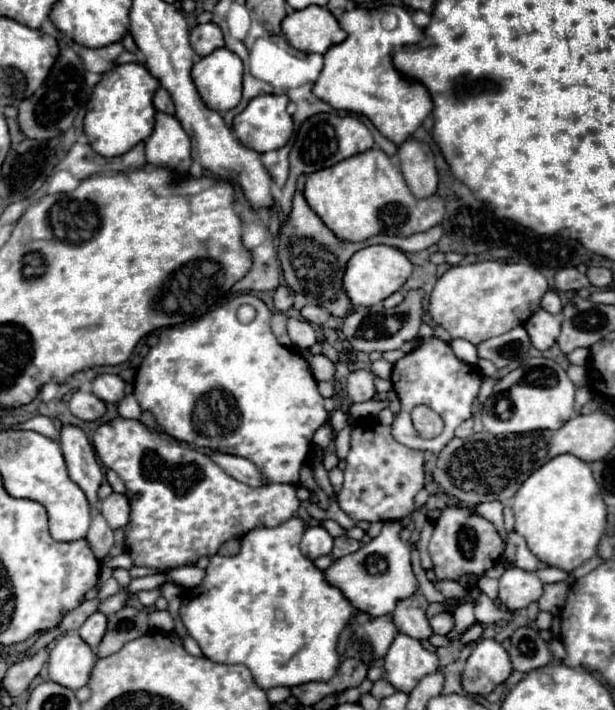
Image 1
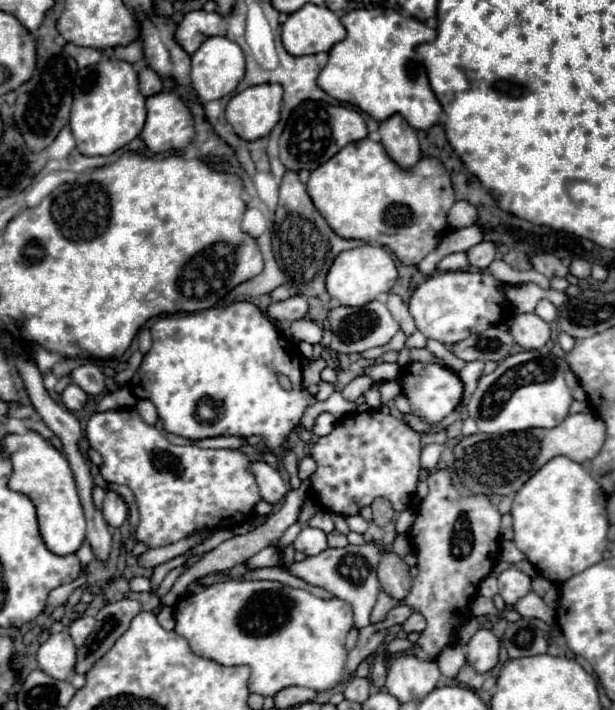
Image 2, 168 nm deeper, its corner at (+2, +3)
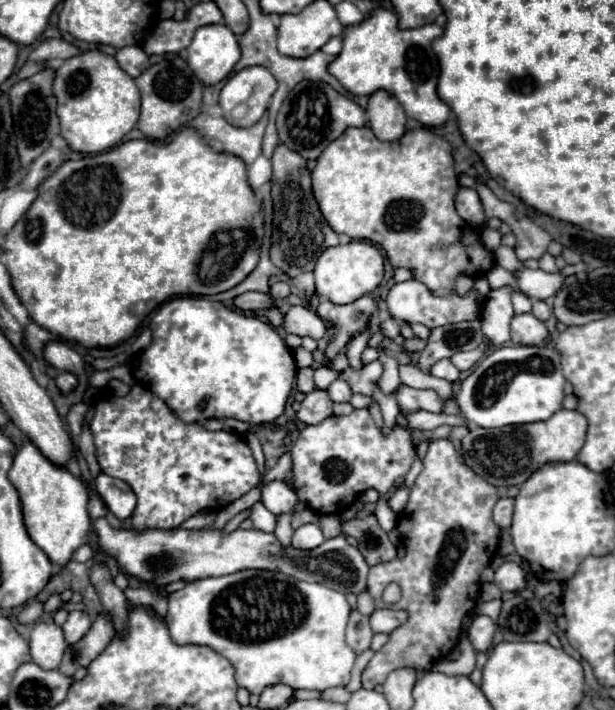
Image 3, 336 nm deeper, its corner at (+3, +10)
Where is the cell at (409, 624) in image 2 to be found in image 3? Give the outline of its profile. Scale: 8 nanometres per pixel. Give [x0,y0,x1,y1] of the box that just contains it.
[370,610,408,634]

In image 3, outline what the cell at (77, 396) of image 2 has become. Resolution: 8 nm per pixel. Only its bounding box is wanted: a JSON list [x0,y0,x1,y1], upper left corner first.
[56,372,78,394]

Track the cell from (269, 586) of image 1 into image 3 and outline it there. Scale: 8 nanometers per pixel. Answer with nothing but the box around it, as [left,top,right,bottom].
[166,572,356,694]

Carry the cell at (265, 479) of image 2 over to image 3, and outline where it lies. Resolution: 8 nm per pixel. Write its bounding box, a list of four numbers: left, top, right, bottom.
[262,480,298,516]

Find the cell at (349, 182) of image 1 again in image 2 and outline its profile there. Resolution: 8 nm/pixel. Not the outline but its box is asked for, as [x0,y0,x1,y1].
[307,139,455,265]

